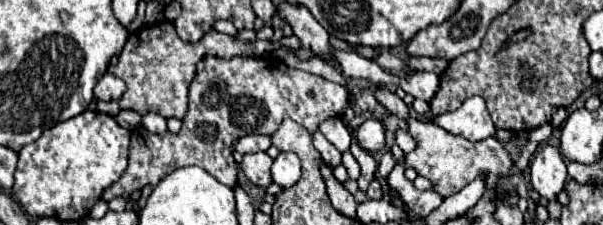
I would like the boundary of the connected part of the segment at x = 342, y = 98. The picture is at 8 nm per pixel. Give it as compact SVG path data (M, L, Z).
M206 57L204 61L198 63L196 77L190 83L188 99L190 99L190 105L182 119L182 129L178 133L172 135L170 131L166 131L164 135L156 135L146 131L144 127L138 127L132 131L128 169L114 185L104 189L104 195L102 195L104 201L110 201L114 197L128 197L132 191L140 191L144 185L156 187L158 181L162 181L168 173L188 165L198 165L206 169L210 175L214 175L220 183L234 187L238 165L232 159L232 151L234 151L234 143L240 137L252 135L252 133L272 135L278 129L278 125L288 117L300 123L304 129L308 129L310 135L314 135L318 131L318 125L326 117L342 117L348 107L348 91L342 85L326 81L324 77L310 75L300 69L292 69L284 61L226 61L220 57Z

